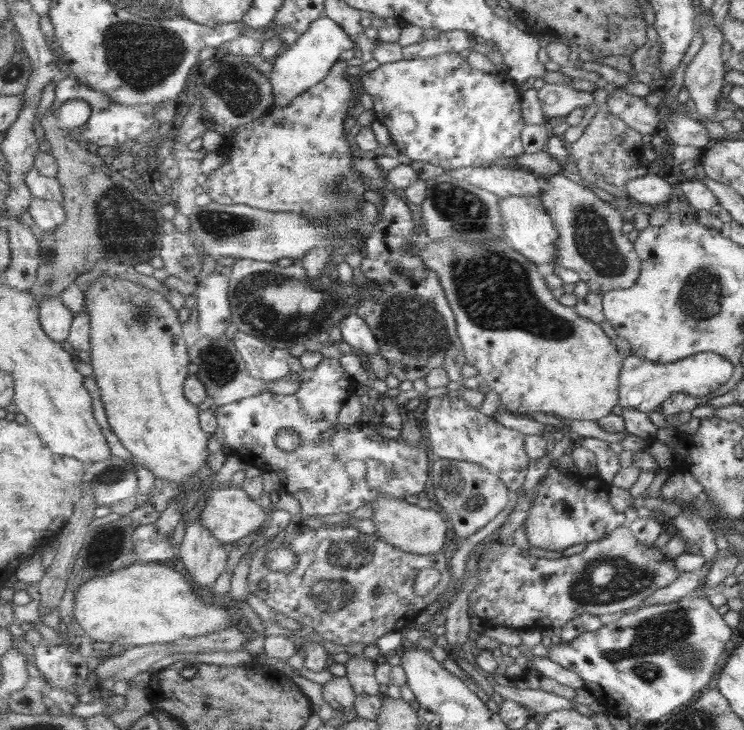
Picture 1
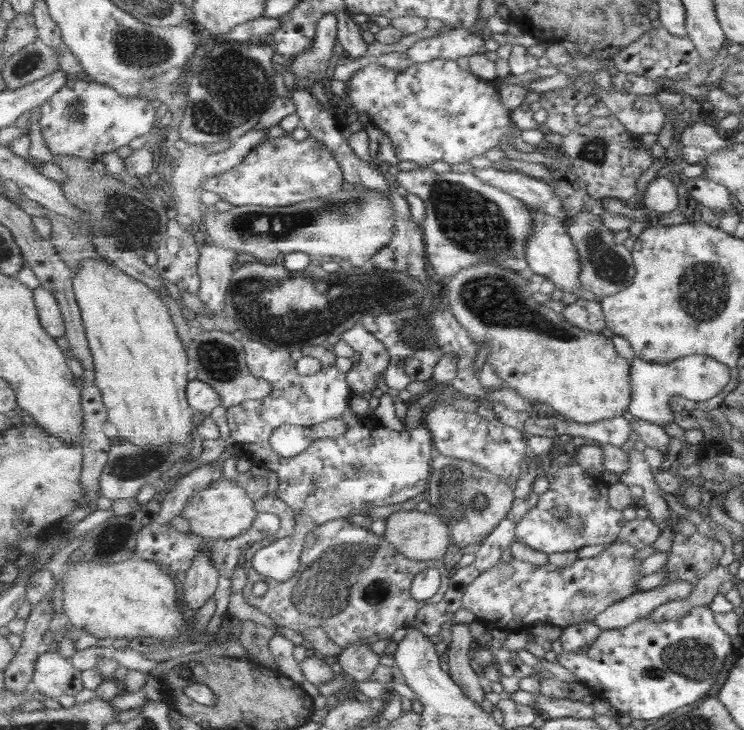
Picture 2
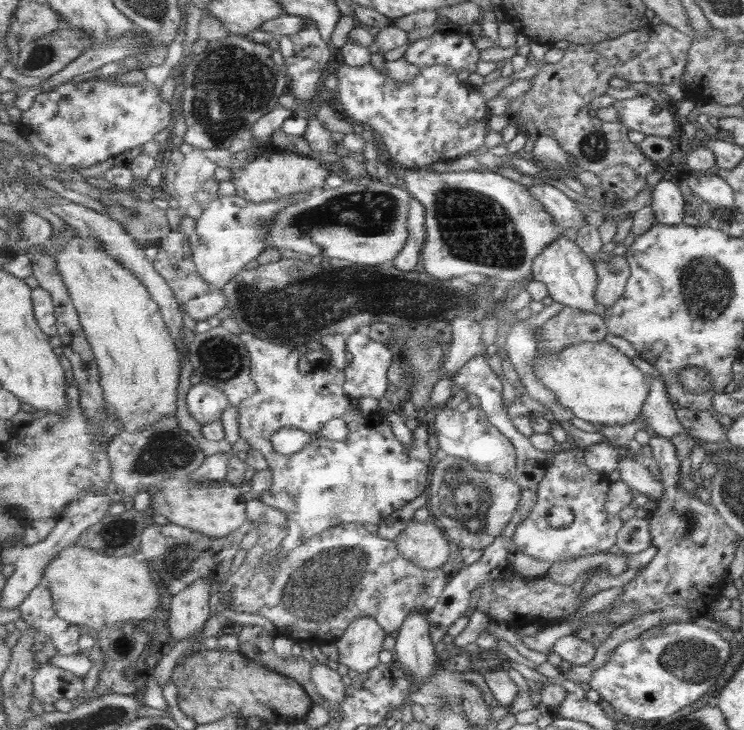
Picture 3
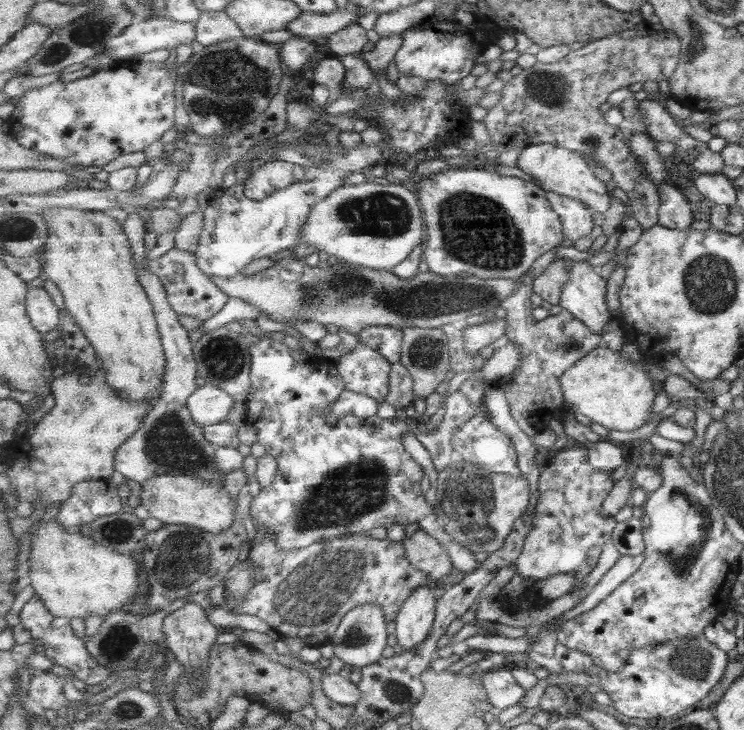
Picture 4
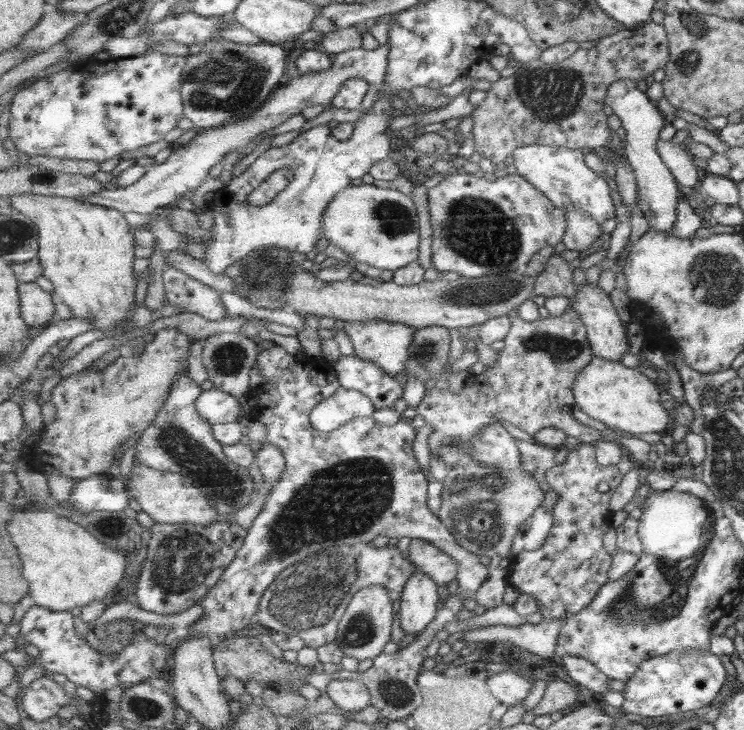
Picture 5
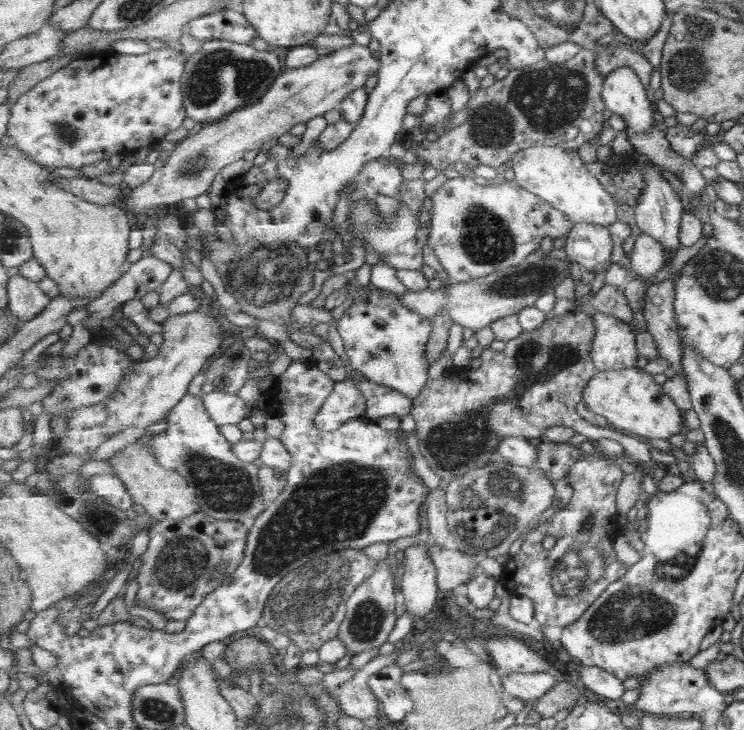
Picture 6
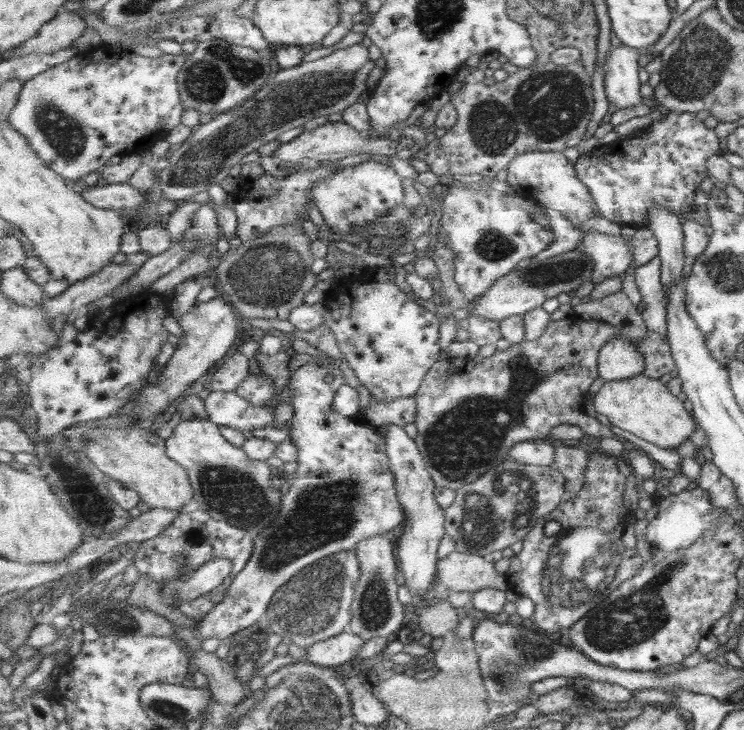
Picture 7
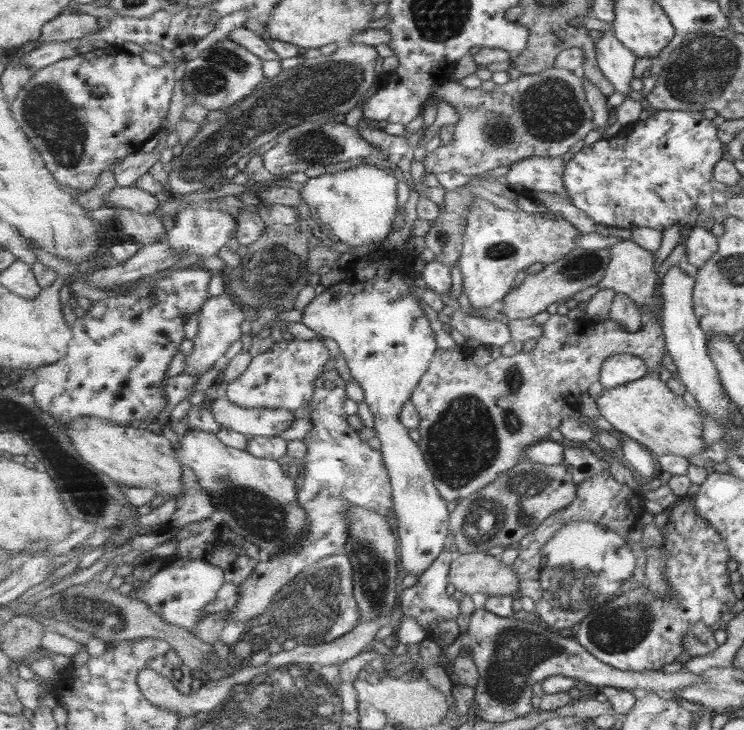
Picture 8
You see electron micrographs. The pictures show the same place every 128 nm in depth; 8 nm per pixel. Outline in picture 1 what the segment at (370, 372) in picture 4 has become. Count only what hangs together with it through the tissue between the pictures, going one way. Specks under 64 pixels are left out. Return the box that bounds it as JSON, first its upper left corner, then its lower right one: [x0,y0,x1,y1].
[340,313,380,354]

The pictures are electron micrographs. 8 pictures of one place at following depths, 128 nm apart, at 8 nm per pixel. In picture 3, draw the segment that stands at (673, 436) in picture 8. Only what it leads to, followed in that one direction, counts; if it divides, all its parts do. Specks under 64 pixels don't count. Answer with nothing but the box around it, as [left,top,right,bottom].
[536,340,651,426]

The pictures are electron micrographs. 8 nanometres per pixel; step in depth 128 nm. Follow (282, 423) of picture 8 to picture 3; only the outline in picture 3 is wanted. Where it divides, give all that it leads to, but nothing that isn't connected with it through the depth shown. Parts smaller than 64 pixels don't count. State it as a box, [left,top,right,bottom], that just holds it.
[186,381,230,426]

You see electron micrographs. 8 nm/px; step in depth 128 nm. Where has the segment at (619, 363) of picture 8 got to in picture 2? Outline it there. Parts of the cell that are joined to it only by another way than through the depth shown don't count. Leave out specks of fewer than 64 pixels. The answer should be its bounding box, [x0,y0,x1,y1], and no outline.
[527,212,583,296]

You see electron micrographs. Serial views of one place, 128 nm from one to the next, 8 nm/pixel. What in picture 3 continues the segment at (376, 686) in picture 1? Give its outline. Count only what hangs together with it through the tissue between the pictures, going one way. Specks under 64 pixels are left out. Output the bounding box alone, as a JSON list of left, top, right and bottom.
[336,616,386,674]

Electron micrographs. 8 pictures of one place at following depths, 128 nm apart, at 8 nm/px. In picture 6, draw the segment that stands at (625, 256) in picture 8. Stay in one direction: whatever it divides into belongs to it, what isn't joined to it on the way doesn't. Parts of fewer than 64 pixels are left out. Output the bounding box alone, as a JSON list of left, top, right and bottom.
[565,223,614,272]

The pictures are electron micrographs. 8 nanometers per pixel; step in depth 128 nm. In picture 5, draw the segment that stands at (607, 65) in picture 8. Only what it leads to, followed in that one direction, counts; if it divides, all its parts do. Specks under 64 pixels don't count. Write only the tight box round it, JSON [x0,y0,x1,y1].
[604,79,680,234]

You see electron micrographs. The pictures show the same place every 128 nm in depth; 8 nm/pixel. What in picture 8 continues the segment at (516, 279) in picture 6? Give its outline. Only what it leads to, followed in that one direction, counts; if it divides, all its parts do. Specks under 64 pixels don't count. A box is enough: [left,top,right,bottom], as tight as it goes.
[501,247,612,321]

